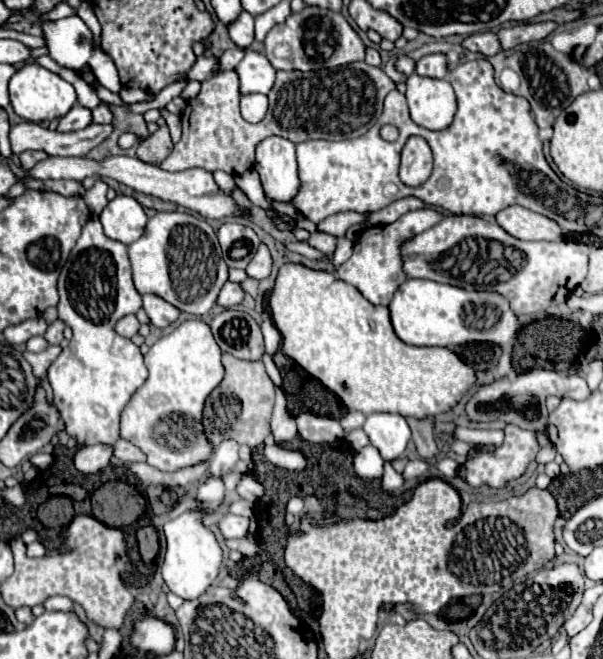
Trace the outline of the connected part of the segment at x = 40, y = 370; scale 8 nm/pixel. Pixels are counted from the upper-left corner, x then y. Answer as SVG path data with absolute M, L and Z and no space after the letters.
M52 345L52 347L48 347L48 349L42 351L42 353L30 353L30 351L24 351L24 357L26 357L26 361L32 365L34 373L36 373L38 377L42 377L42 375L46 373L46 369L50 367L50 363L58 357L60 351L62 351L60 345Z

